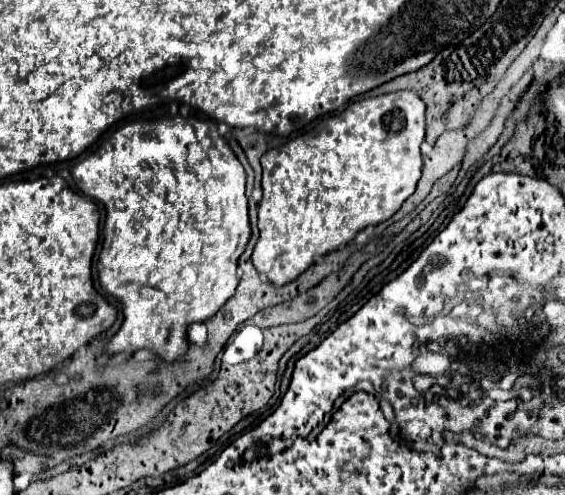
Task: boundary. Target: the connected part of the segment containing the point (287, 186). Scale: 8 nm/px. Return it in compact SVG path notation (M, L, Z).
M403 89L403 91L395 91L395 93L385 93L385 95L353 101L343 113L323 119L311 131L287 141L281 147L269 149L261 157L261 165L263 165L263 199L259 201L259 233L261 235L255 245L255 257L251 255L255 269L259 273L265 273L271 283L285 285L285 283L293 281L295 277L299 277L309 265L313 265L317 257L327 255L331 249L337 249L339 245L347 245L367 225L377 225L381 221L387 221L395 211L399 211L403 201L407 201L415 193L417 181L421 179L421 151L419 151L419 147L425 141L425 127L427 127L425 115L427 115L427 107L421 101L421 97L411 89Z

